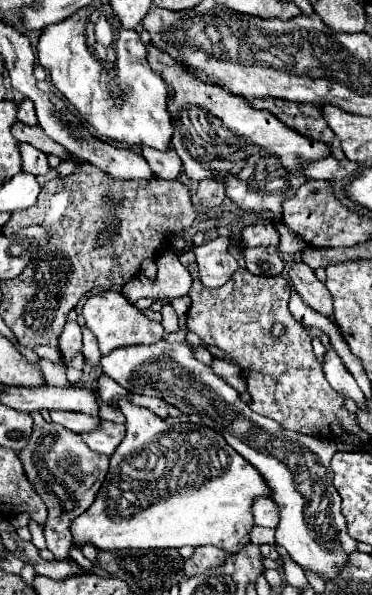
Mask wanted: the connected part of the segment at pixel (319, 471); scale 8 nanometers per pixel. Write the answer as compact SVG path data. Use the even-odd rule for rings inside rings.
M156 341L152 345L130 345L104 355L102 371L130 393L160 397L182 413L198 413L200 419L218 431L230 447L240 453L270 487L272 499L280 511L276 543L288 551L300 567L316 571L326 579L336 575L336 567L346 565L356 541L346 531L346 519L340 513L340 495L332 485L330 459L338 451L336 441L326 437L302 435L282 429L272 419L254 413L224 379L194 357L188 343Z

